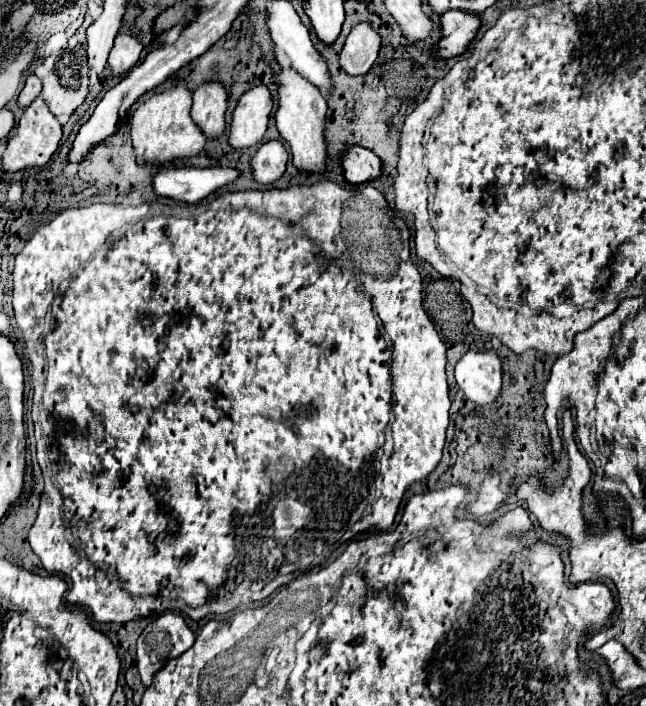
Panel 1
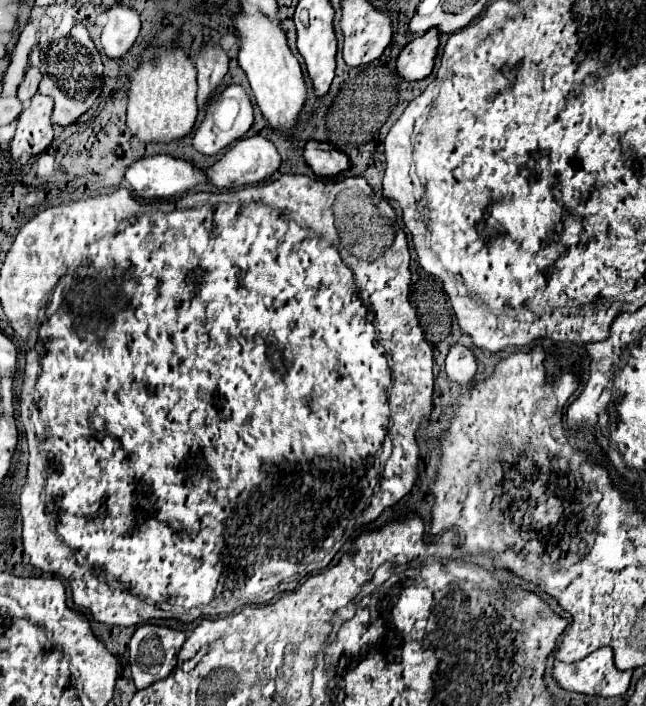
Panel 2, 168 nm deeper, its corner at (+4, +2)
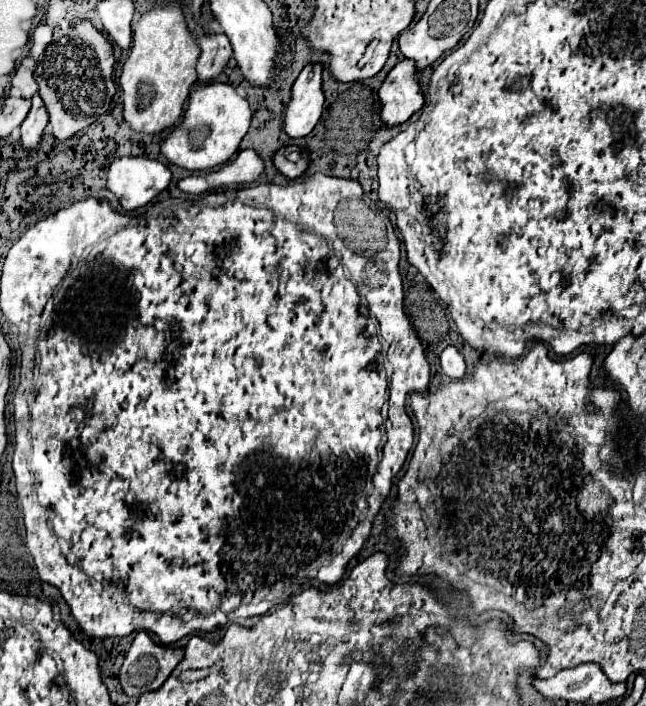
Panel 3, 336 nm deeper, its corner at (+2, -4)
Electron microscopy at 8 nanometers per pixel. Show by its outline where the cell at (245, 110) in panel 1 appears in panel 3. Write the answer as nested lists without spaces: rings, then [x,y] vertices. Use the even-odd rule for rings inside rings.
[[[207,84],[189,96],[189,106],[181,124],[161,144],[161,152],[169,162],[187,170],[211,170],[227,162],[251,126],[253,112],[249,102],[235,92],[229,84]]]

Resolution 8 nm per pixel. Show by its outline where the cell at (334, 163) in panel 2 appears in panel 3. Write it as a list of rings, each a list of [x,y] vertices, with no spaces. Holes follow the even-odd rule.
[[[285,146],[281,150],[277,150],[275,154],[275,166],[281,174],[285,174],[287,178],[299,178],[311,164],[311,154],[305,150],[295,150],[293,146]]]

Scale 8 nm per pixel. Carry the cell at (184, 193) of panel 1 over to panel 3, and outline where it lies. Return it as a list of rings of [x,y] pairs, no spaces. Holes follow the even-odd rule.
[[[119,158],[109,166],[107,188],[119,196],[125,210],[149,204],[171,184],[169,168],[151,158]]]

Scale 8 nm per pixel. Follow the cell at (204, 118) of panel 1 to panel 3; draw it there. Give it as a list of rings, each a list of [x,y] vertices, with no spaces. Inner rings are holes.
[[[213,34],[213,36],[203,36],[199,38],[201,46],[201,56],[197,60],[197,76],[201,82],[213,80],[213,76],[219,76],[229,58],[233,56],[229,38],[225,34]]]

